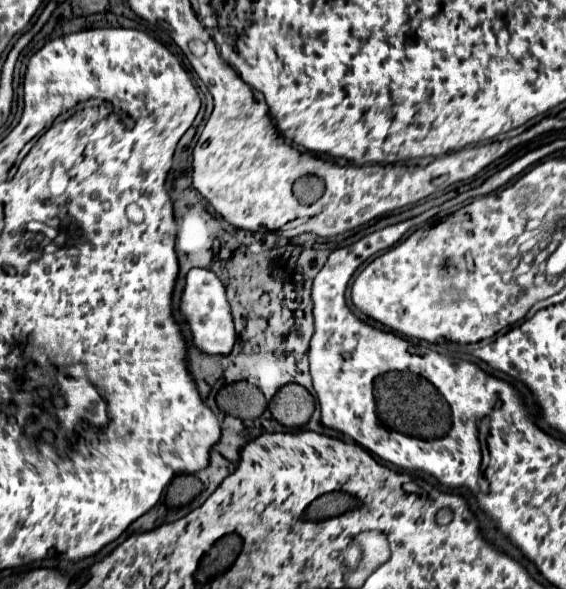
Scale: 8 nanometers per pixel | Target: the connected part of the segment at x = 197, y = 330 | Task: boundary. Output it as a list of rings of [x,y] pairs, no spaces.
[[[190,269],[186,275],[186,287],[180,303],[180,311],[190,323],[194,345],[210,355],[230,355],[236,343],[236,329],[230,313],[230,303],[226,299],[226,287],[218,275],[210,269]]]

